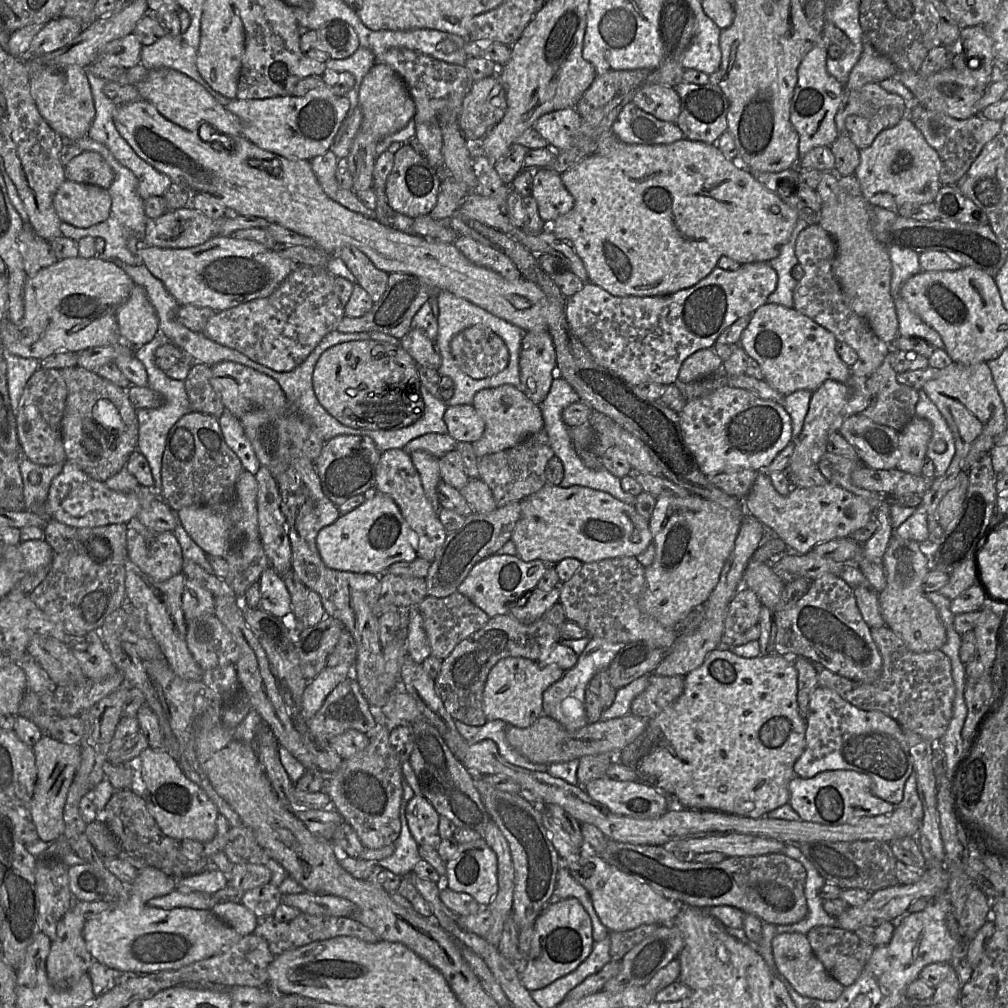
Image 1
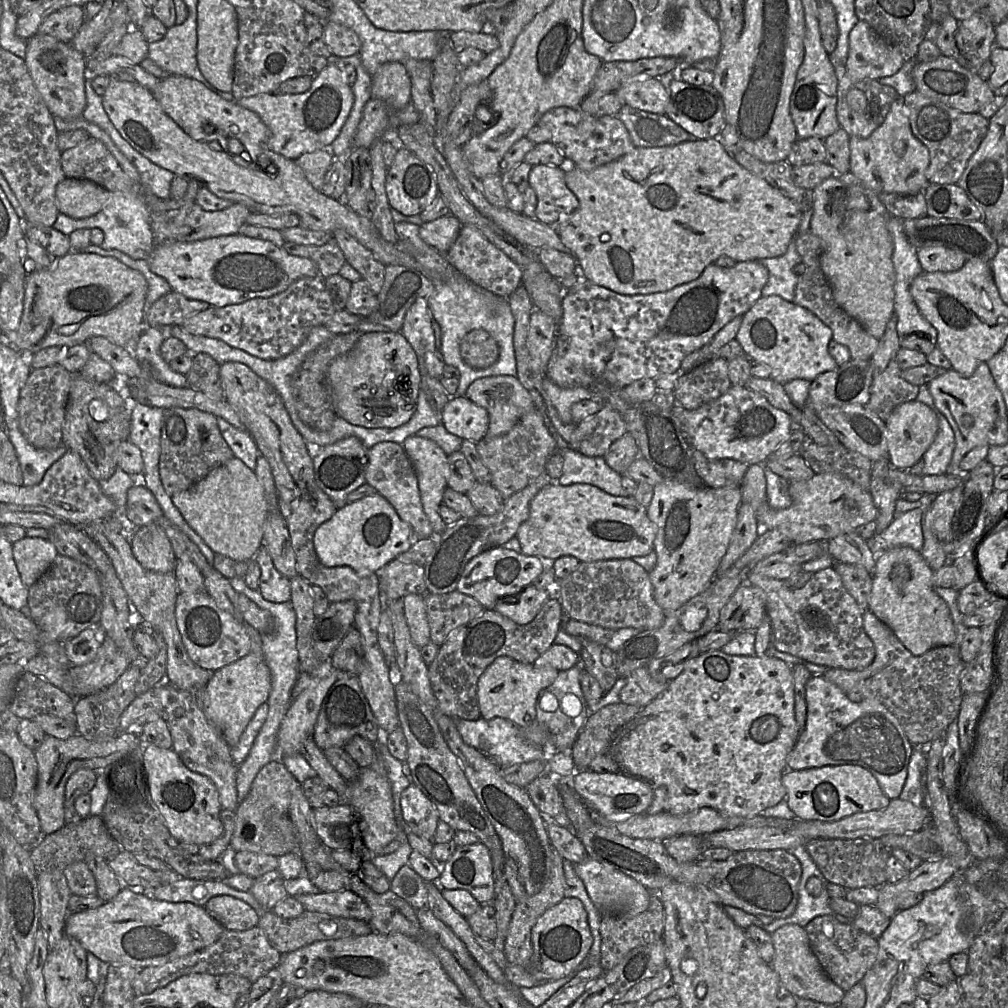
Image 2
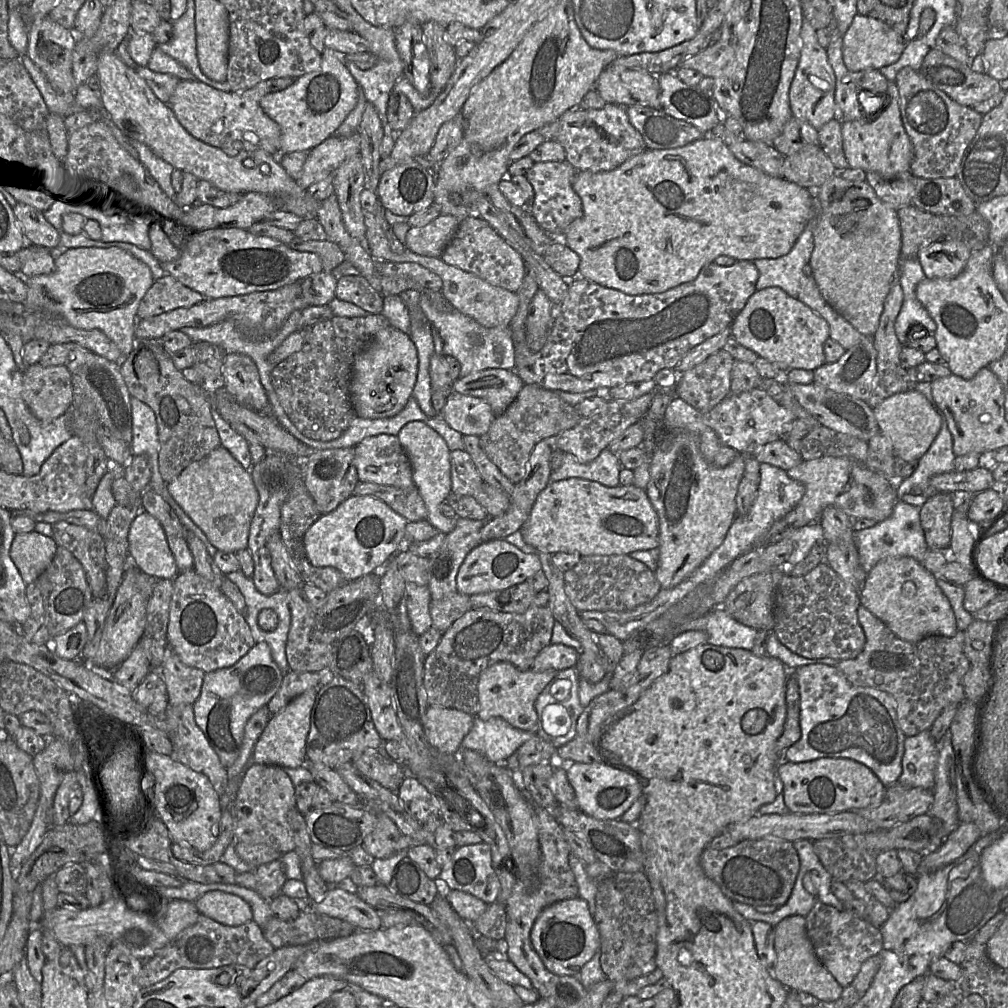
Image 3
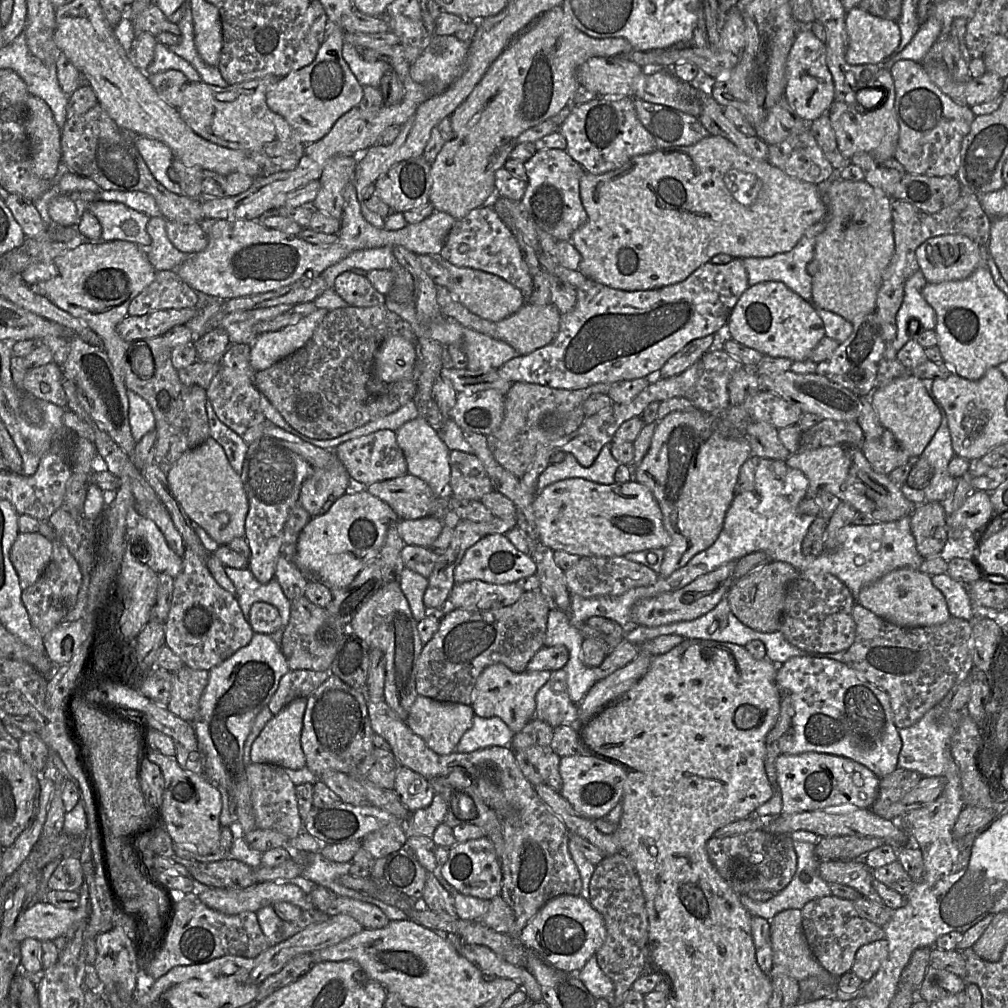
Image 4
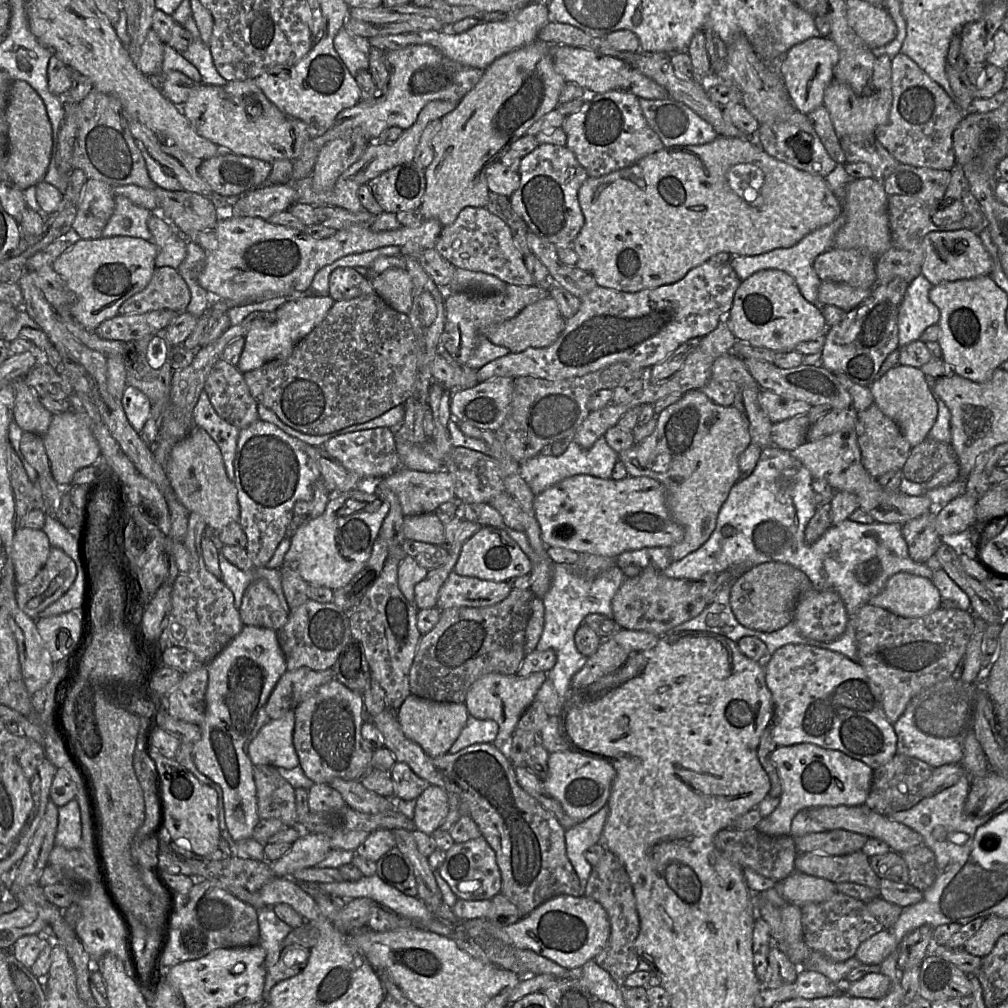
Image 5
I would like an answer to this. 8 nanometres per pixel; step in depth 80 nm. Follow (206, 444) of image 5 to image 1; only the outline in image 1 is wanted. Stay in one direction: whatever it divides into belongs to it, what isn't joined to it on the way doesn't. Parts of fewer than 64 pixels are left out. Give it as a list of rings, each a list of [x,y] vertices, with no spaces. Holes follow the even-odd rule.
[[[244,470],[235,484],[233,501],[227,507],[213,508],[207,505],[191,505],[183,507],[177,512],[178,519],[191,539],[208,556],[225,558],[231,548],[241,540],[260,539],[257,496],[256,477]]]

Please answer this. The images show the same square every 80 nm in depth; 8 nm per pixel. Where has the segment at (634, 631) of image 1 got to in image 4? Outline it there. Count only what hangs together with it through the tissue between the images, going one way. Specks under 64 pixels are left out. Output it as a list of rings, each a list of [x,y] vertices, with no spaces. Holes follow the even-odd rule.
[[[581,556],[571,568],[564,571],[564,576],[570,594],[584,598],[622,595],[633,588],[653,585],[658,579],[658,573],[654,570],[624,556]]]

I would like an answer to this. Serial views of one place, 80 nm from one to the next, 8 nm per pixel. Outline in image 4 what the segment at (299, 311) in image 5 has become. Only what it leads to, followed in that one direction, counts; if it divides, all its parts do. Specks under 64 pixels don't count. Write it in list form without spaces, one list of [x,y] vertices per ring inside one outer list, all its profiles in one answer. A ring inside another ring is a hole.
[[[317,308],[295,324],[259,334],[250,345],[249,361],[252,369],[255,372],[266,369],[302,347],[327,313],[328,310]]]

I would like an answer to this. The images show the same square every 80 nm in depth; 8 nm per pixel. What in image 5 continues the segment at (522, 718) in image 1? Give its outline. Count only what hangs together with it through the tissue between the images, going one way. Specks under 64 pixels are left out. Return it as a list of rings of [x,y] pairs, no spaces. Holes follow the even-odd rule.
[[[542,671],[534,672],[528,676],[488,673],[479,677],[471,685],[467,691],[464,704],[472,717],[497,722],[498,734],[492,744],[500,750],[506,750],[520,717],[535,700],[538,690],[546,679],[547,673]]]

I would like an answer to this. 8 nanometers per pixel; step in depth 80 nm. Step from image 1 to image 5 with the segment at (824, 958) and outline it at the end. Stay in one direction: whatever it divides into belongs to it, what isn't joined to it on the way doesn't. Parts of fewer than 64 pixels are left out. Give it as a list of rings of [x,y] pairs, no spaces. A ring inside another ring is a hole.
[[[838,892],[827,901],[801,907],[801,914],[802,932],[807,947],[835,962],[844,962],[854,957],[862,942],[884,929],[869,913],[866,904]]]

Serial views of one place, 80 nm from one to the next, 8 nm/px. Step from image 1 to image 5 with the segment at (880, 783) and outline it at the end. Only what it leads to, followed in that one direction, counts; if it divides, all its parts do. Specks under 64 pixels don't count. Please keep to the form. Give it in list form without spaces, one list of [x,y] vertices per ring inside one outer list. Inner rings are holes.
[[[786,644],[769,655],[764,662],[767,686],[772,694],[774,712],[772,717],[772,738],[777,746],[789,746],[798,743],[812,743],[825,749],[837,750],[862,761],[872,769],[888,763],[897,753],[897,734],[893,724],[887,719],[882,705],[881,689],[865,673],[858,662],[853,662],[841,653],[809,644]]]

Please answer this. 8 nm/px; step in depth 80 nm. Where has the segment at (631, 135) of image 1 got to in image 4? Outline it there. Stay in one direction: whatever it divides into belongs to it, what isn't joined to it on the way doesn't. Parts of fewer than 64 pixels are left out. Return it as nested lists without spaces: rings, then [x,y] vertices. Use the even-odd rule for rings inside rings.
[[[634,99],[634,106],[639,121],[653,136],[657,149],[690,146],[710,135],[697,117],[679,110],[642,99]]]

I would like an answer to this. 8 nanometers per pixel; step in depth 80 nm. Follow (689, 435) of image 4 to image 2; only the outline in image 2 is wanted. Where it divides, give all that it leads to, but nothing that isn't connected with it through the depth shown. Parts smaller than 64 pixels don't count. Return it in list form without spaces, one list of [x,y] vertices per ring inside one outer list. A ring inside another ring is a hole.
[[[664,478],[653,489],[654,494],[647,508],[647,514],[655,525],[654,550],[657,554],[657,562],[649,571],[649,578],[655,601],[663,611],[669,613],[706,590],[715,578],[737,525],[738,509],[742,503],[741,485],[694,488],[677,480]]]

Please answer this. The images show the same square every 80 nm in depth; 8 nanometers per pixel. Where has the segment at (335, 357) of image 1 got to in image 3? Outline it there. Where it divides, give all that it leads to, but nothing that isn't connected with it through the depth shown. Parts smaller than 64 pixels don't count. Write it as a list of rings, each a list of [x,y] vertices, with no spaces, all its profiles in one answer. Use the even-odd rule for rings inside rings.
[[[391,326],[379,330],[353,363],[349,392],[355,414],[369,419],[398,414],[411,397],[417,365],[417,350],[408,334]]]

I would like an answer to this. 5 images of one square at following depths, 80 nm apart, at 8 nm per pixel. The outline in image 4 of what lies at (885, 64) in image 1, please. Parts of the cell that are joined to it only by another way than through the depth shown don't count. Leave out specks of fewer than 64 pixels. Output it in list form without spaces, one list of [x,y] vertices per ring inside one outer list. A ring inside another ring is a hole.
[[[859,6],[845,14],[848,46],[845,59],[850,65],[880,65],[900,44],[897,22],[869,14]]]

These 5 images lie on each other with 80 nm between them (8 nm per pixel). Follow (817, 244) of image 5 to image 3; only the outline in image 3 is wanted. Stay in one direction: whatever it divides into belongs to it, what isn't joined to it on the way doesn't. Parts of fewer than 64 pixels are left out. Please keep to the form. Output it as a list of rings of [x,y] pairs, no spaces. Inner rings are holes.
[[[816,204],[815,210],[815,216],[806,225],[789,253],[779,258],[752,261],[759,271],[757,290],[775,286],[783,289],[790,296],[798,298],[802,279],[806,276],[805,266],[809,264],[814,250],[813,232],[817,224]]]

